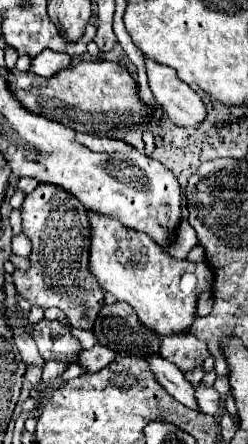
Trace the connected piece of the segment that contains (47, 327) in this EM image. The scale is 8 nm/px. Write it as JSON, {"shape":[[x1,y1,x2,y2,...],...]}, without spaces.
{"shape":[[22,317,26,321,24,331,34,339,38,345,38,351,44,361,64,361,64,363,74,363,78,361,78,355,82,351,80,341,70,333,70,325,54,319,42,319,36,325,28,323,28,317]]}

